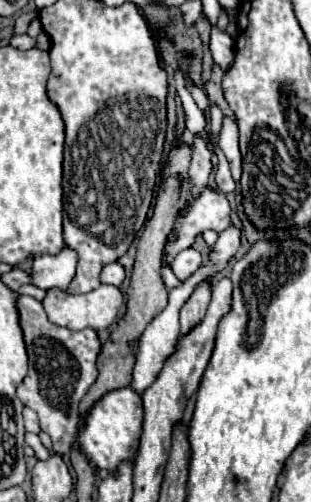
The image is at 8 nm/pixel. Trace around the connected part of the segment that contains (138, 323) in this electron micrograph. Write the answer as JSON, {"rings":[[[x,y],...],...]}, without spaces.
{"rings":[[[179,144],[167,156],[167,162],[165,162],[163,172],[161,172],[163,184],[161,184],[159,194],[155,198],[153,216],[145,224],[143,234],[139,238],[137,258],[135,258],[135,266],[133,266],[133,274],[131,274],[131,286],[129,286],[129,298],[127,298],[127,312],[117,322],[117,326],[111,332],[109,342],[103,346],[103,352],[99,354],[99,360],[97,360],[99,378],[89,388],[89,392],[85,394],[85,398],[79,404],[79,416],[81,418],[87,416],[87,412],[93,408],[93,404],[97,400],[101,400],[101,396],[105,396],[111,390],[125,388],[133,382],[133,366],[135,366],[135,358],[137,358],[139,338],[143,336],[143,330],[149,326],[149,322],[163,310],[163,306],[167,306],[167,290],[163,286],[159,266],[161,266],[163,248],[165,248],[167,238],[169,238],[169,234],[175,226],[175,218],[177,218],[181,206],[185,206],[185,200],[187,200],[187,194],[189,194],[189,176],[187,176],[189,162],[191,162],[191,148],[187,144]]]}

